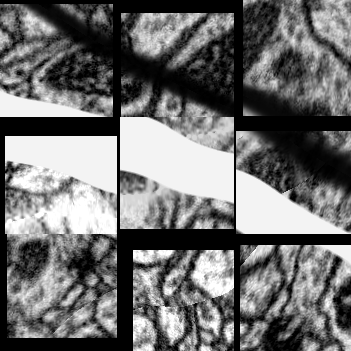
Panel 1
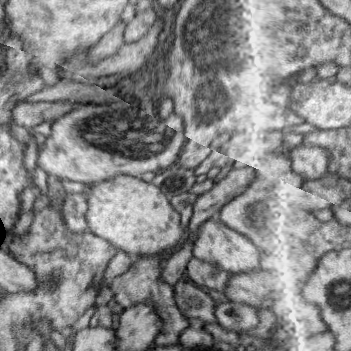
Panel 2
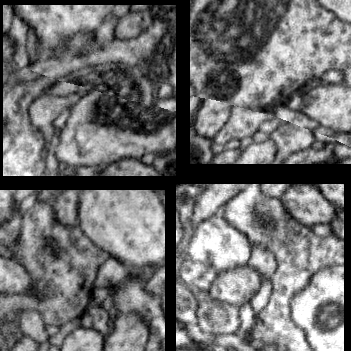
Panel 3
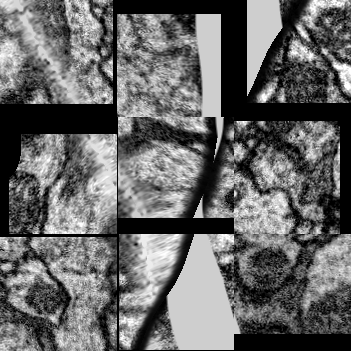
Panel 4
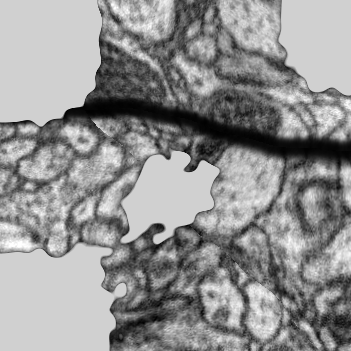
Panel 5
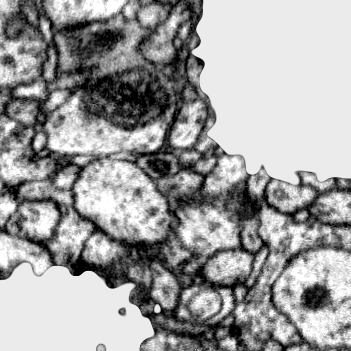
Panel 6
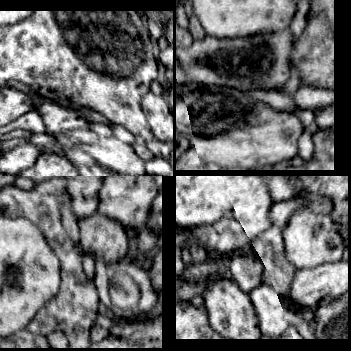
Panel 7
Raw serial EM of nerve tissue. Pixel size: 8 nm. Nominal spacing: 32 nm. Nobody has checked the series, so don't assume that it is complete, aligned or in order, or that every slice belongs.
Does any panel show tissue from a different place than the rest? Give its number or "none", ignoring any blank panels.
4

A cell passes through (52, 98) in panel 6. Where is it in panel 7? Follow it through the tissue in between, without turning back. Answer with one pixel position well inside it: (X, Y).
(283, 103)

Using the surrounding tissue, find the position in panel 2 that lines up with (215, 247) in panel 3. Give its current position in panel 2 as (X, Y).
(218, 247)

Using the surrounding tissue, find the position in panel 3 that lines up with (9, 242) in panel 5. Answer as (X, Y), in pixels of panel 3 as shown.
(333, 284)

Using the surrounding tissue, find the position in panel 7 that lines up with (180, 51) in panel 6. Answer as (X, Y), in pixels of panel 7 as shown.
(160, 52)

